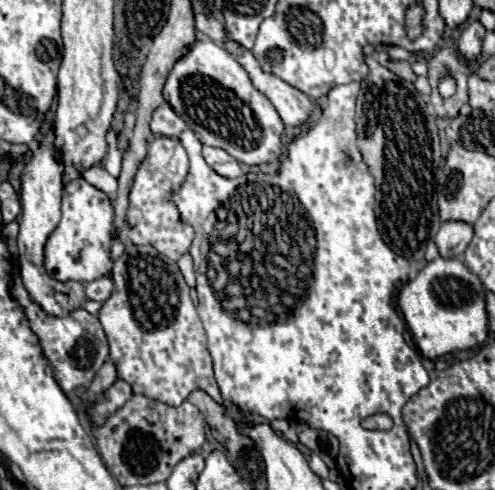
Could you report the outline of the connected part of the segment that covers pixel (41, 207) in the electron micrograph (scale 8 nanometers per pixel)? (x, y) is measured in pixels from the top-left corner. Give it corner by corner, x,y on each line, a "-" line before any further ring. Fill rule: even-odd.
47,132
39,148
33,152
33,156
25,162
25,168
21,172
21,216
19,216
19,258
21,258
21,278
29,292
29,296
41,304
41,308
53,316
65,316
77,308
83,306
85,292
81,282
59,282
53,280
45,268
43,268
43,246
49,238
49,234
55,230
55,226
61,220
61,198
63,198
63,160
61,152
55,146
55,132

